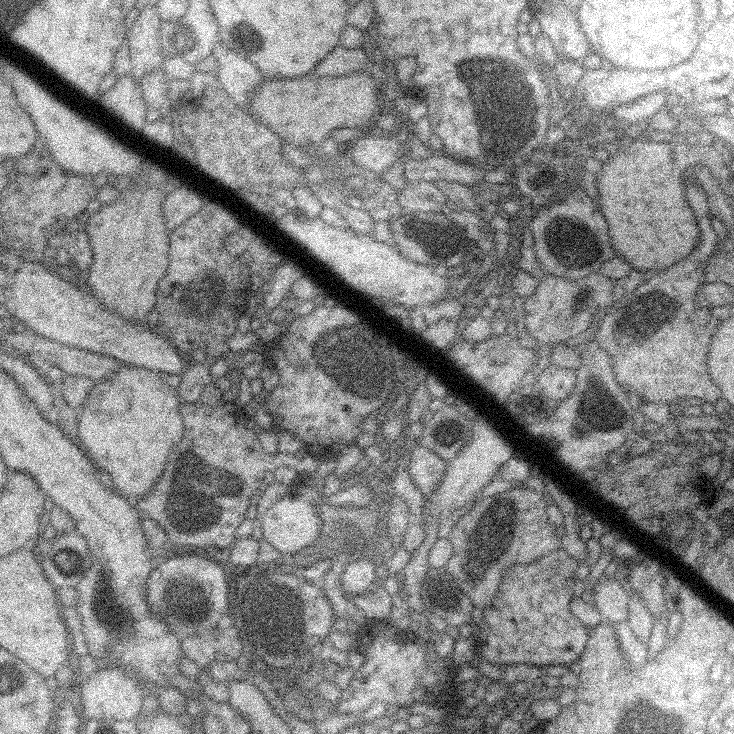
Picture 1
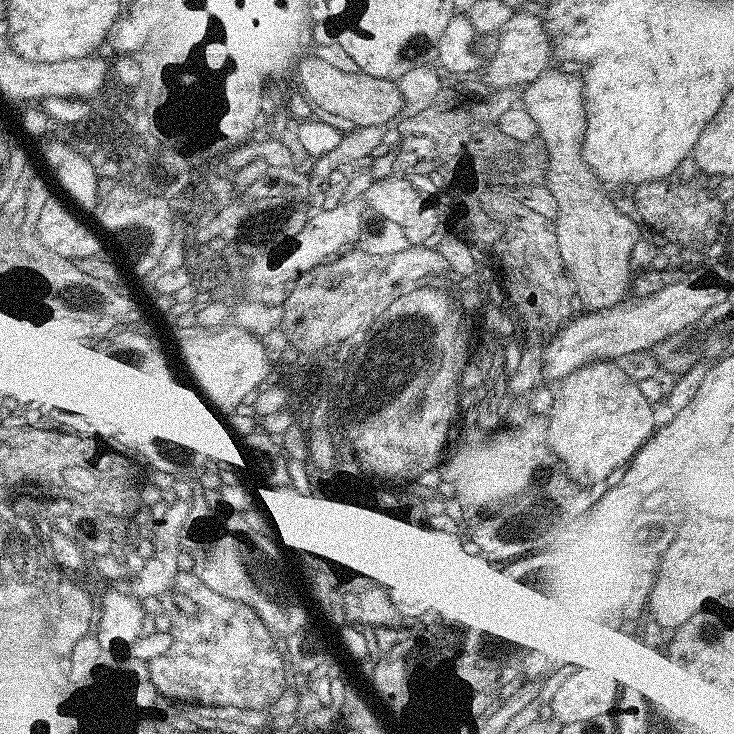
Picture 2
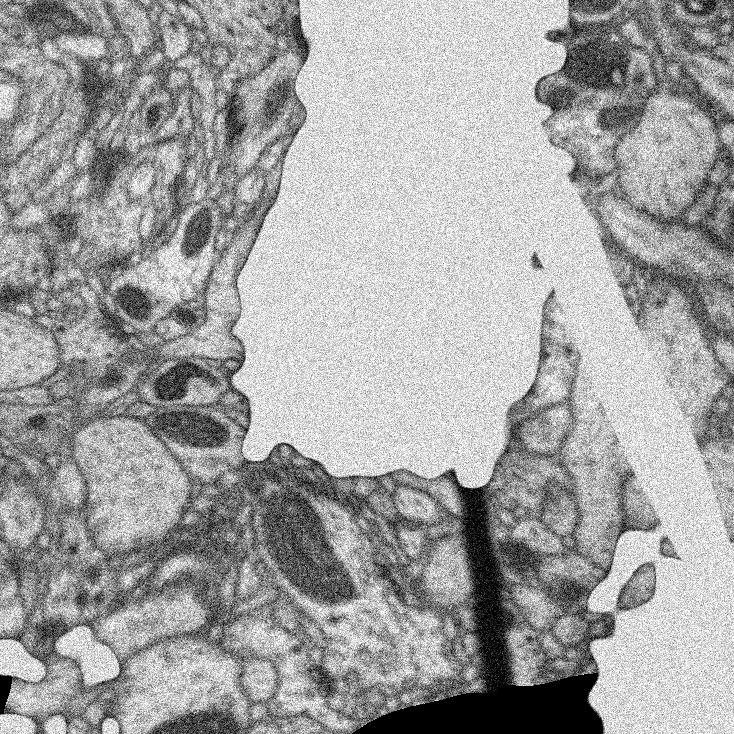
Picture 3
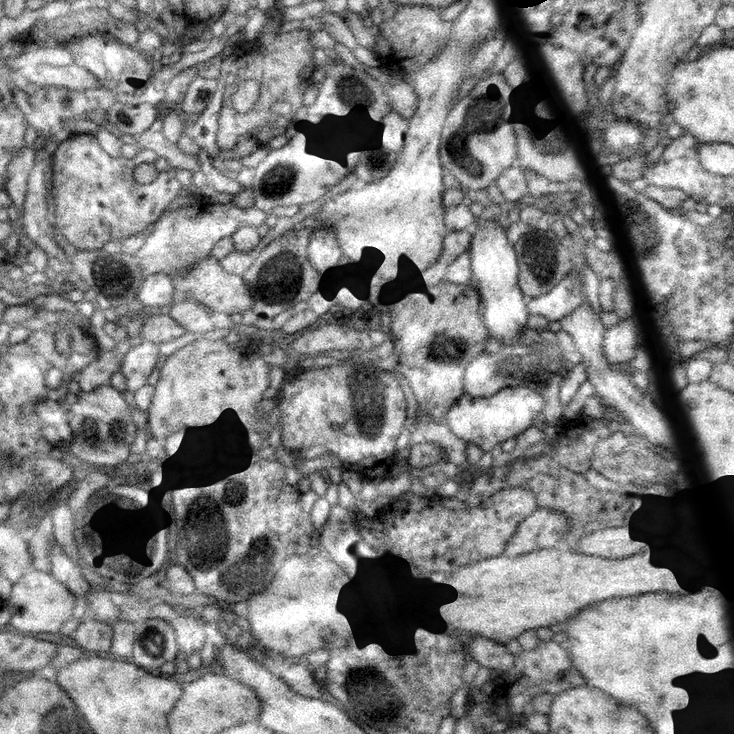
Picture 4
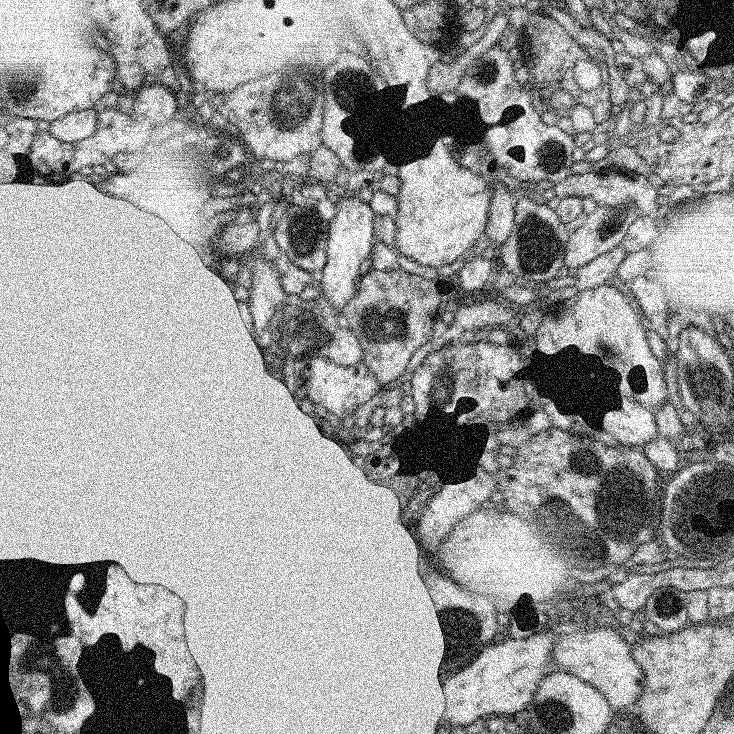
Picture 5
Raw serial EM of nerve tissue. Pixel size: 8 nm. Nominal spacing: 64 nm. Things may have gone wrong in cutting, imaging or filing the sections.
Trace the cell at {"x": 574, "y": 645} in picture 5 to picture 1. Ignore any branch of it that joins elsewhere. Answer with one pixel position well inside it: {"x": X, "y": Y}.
{"x": 14, "y": 522}

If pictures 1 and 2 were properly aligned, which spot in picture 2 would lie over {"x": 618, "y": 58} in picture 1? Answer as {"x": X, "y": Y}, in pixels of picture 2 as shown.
{"x": 81, "y": 51}

